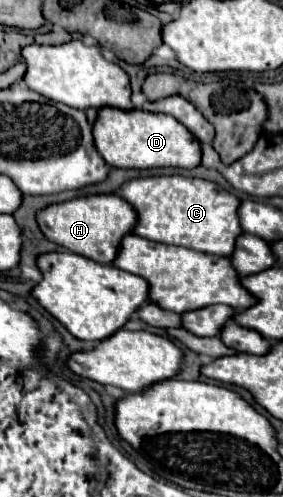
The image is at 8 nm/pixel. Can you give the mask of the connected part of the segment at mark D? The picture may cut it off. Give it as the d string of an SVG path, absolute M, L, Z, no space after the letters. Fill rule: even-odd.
M101 107L97 111L97 119L93 125L93 137L95 137L95 147L99 155L113 167L127 167L127 169L151 169L151 167L183 167L183 169L193 169L201 163L201 147L193 139L187 127L183 127L179 121L165 113L149 113L143 109L115 109L115 107Z

